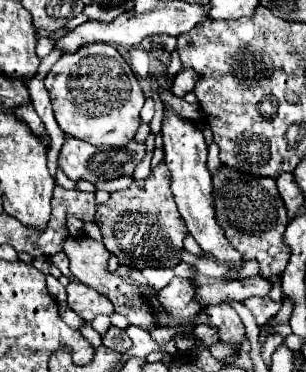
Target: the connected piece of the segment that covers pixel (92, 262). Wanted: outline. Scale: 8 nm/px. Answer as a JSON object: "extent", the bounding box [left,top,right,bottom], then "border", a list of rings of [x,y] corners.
{"extent":[63,234,157,330],"border":[[[83,234],[81,238],[67,236],[67,238],[63,240],[63,252],[65,252],[67,258],[69,258],[71,274],[73,274],[79,282],[83,282],[83,284],[95,288],[99,294],[103,294],[105,298],[109,298],[109,302],[115,306],[115,310],[117,310],[119,314],[123,314],[133,326],[139,326],[139,328],[143,328],[143,330],[155,330],[155,328],[157,328],[157,326],[153,324],[153,318],[155,318],[155,316],[153,316],[153,312],[151,312],[151,306],[149,306],[147,298],[141,296],[141,288],[137,288],[137,286],[125,282],[121,276],[117,276],[117,272],[109,272],[109,270],[107,270],[107,260],[109,260],[111,254],[107,252],[107,248],[105,248],[101,242],[89,238],[87,234]]]}

